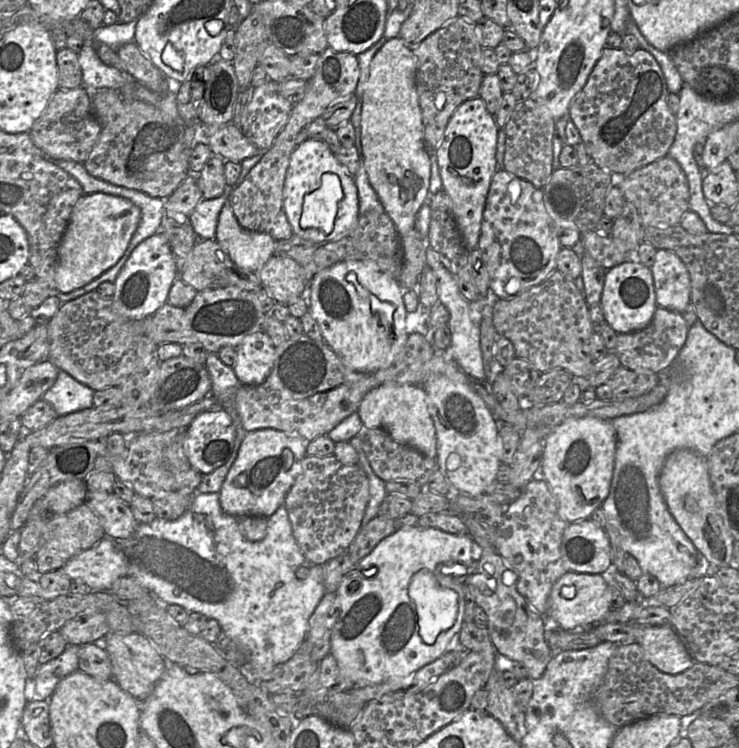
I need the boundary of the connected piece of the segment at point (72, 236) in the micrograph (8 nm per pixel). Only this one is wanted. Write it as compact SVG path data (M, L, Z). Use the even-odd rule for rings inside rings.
M102 192L83 194L73 208L58 249L57 291L69 293L83 287L115 265L125 253L140 219L141 209L125 197Z

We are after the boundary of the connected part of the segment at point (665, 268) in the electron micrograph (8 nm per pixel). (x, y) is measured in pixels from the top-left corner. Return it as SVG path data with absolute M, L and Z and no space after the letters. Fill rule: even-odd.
M658 249L650 267L657 306L681 313L690 303L690 277L673 252Z

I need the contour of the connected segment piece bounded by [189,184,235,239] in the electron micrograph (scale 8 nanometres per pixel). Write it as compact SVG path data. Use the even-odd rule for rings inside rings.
M227 184L222 195L211 199L202 198L189 215L192 227L200 238L215 238L219 213L233 187Z

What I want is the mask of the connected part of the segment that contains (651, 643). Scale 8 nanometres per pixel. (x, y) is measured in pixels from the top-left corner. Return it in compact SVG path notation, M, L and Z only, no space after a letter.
M631 625L645 657L660 671L679 674L696 662L671 625Z

